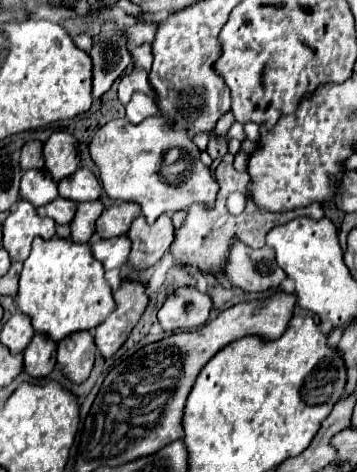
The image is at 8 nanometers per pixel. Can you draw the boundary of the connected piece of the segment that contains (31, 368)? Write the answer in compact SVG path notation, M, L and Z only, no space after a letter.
M35 335L23 351L25 373L35 379L47 377L55 367L55 347L53 341L45 341L45 335Z

